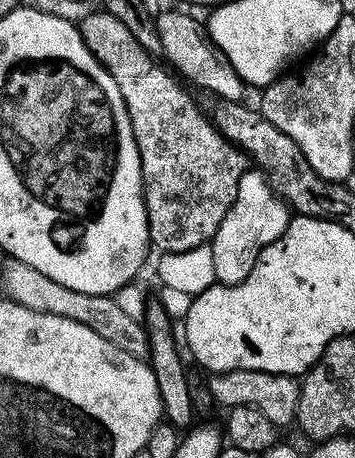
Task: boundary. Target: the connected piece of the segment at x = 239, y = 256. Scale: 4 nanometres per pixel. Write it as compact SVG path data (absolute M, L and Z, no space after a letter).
M249 168L243 173L237 196L209 243L216 281L220 285L235 286L245 280L253 270L261 250L276 242L287 231L290 219L289 206L274 193L260 169Z

